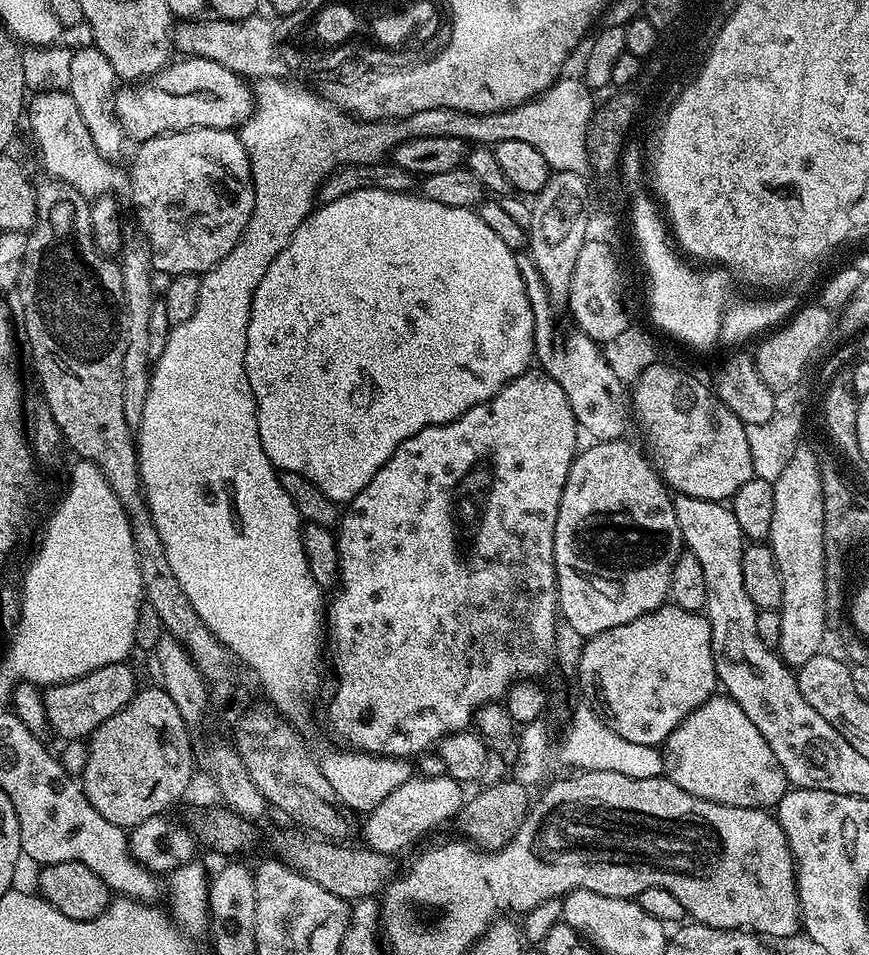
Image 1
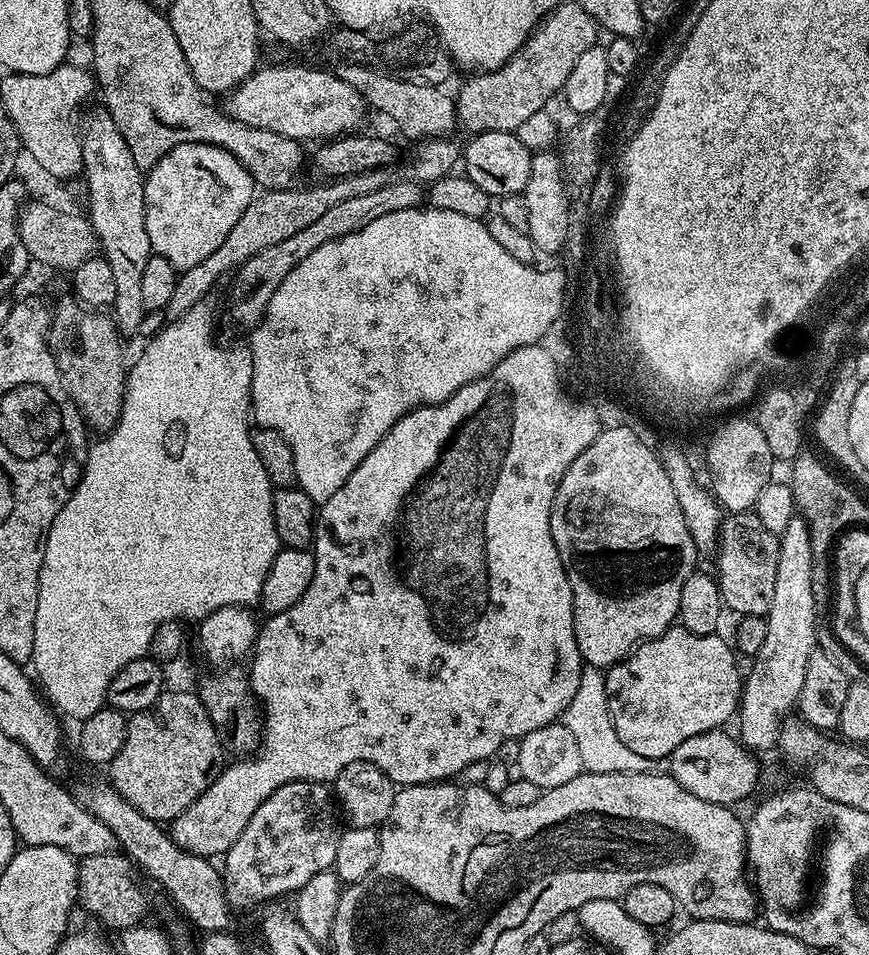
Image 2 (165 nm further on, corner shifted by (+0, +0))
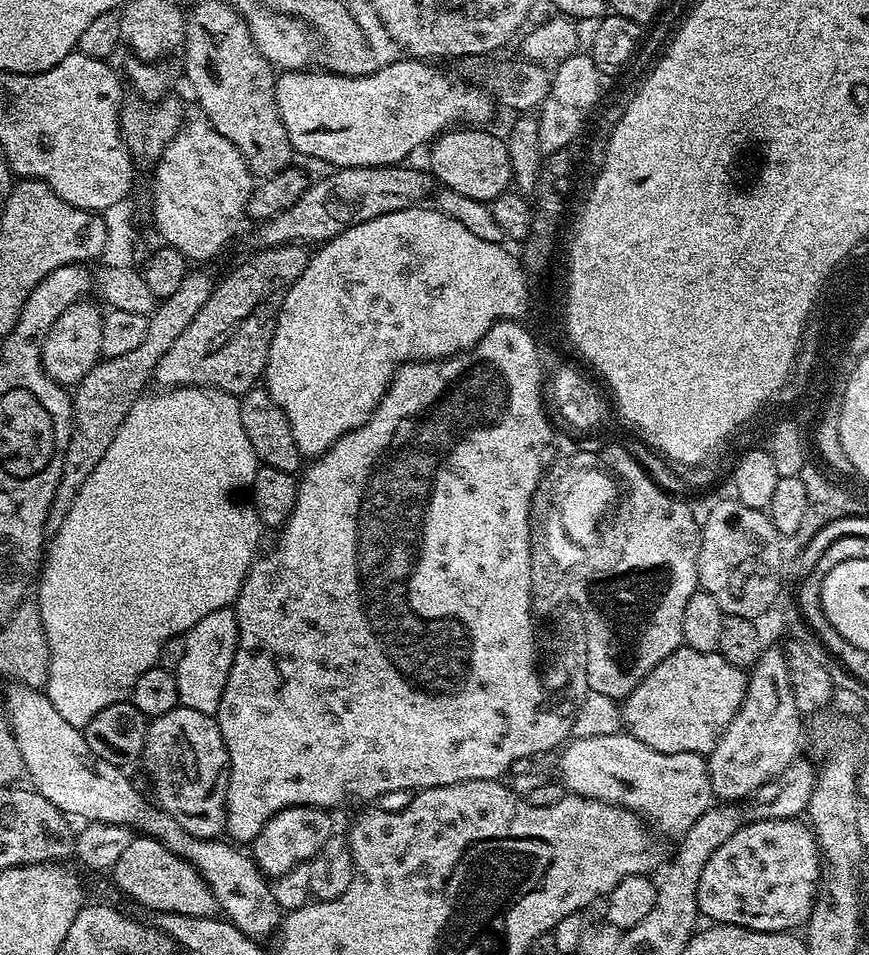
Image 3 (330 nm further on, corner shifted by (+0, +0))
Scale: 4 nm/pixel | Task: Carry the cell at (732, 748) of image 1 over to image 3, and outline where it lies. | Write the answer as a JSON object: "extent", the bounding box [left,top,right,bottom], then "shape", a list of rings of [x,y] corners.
{"extent":[558,730,714,838],"shape":[[[619,730],[601,737],[573,739],[560,754],[558,780],[571,795],[594,798],[607,804],[621,804],[631,812],[638,813],[657,833],[665,832],[668,836],[679,838],[687,832],[694,821],[702,818],[707,808],[713,807],[714,797],[708,773],[708,761],[701,753],[666,754],[638,742],[638,738]]]}

